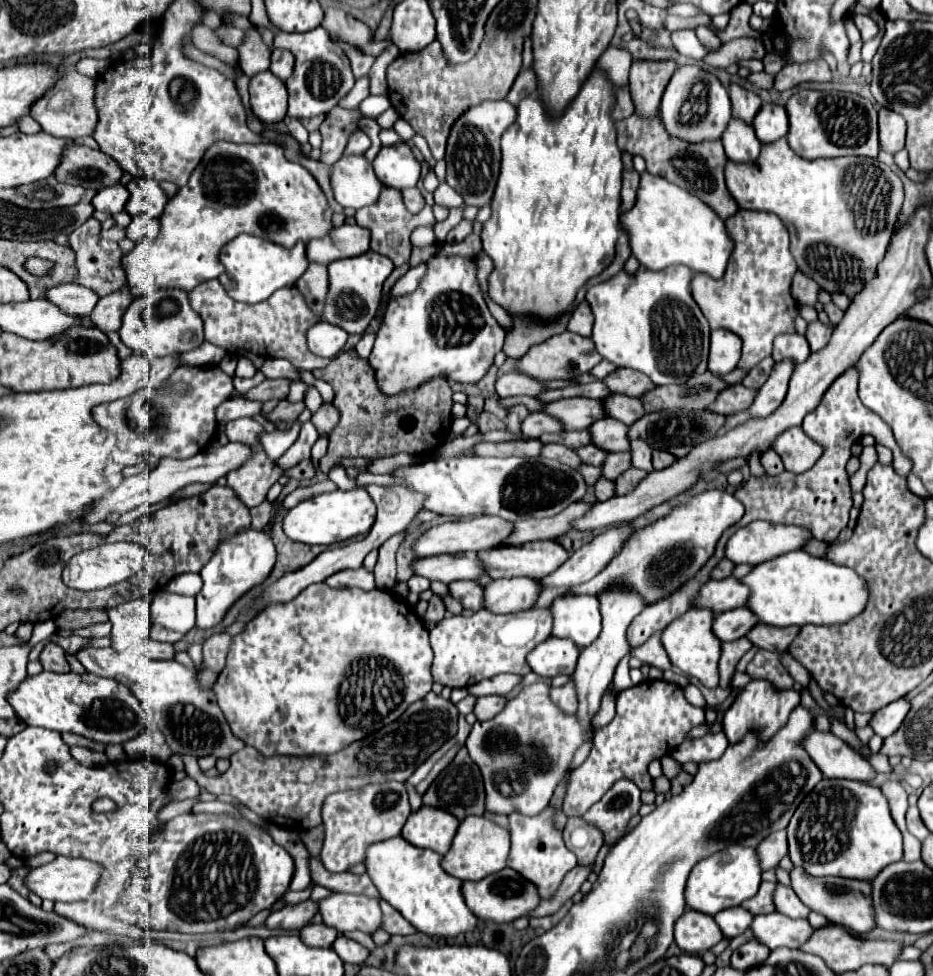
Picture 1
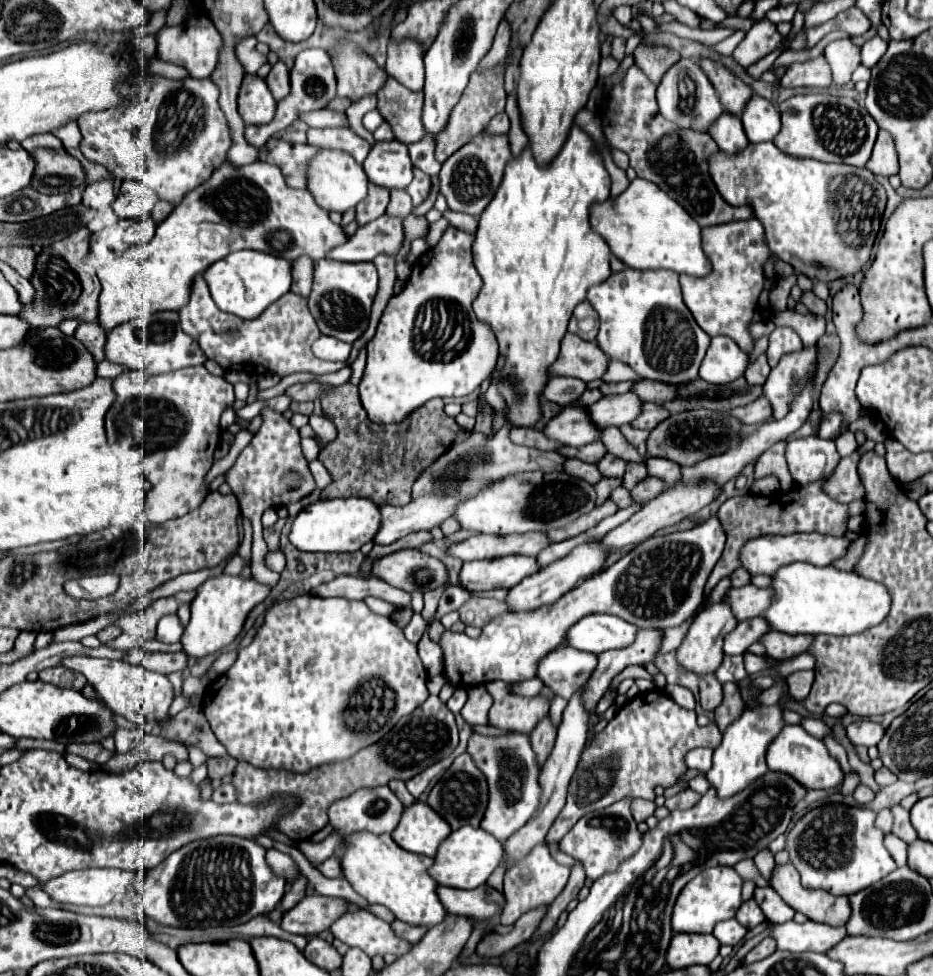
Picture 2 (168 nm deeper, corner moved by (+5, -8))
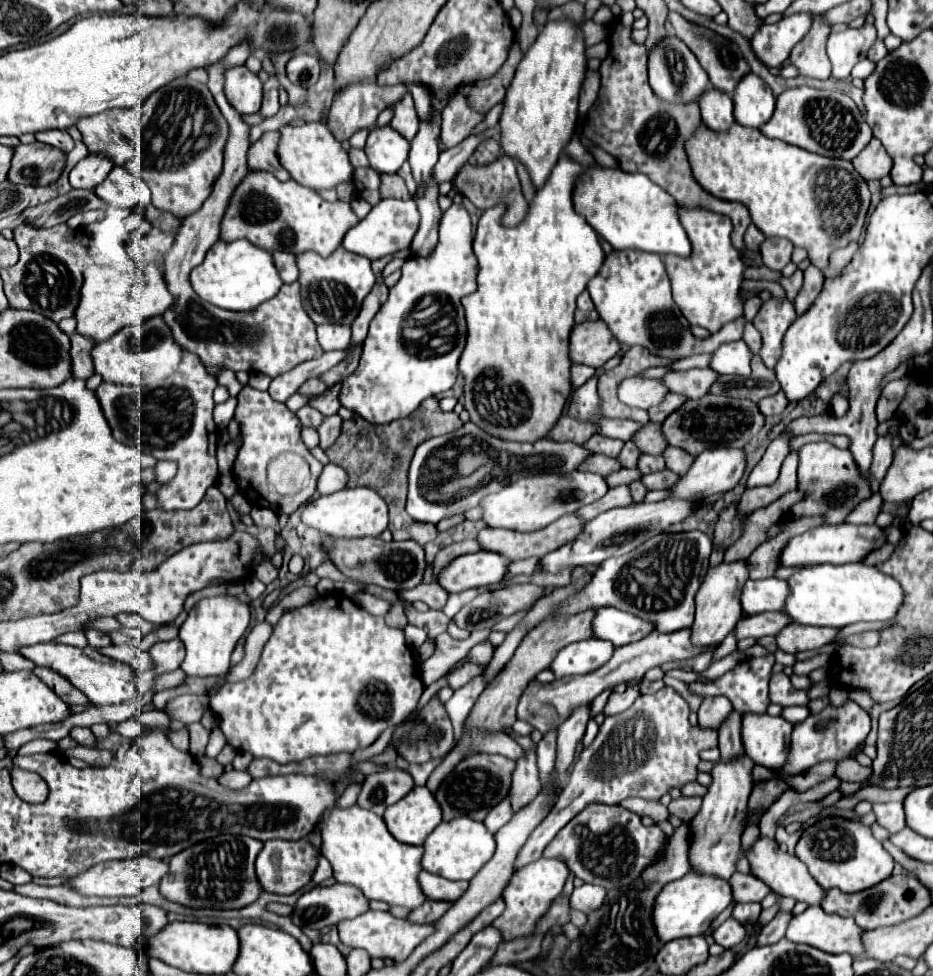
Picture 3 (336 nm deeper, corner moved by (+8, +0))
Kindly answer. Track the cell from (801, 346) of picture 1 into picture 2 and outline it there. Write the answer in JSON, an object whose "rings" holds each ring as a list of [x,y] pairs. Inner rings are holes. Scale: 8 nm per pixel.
{"rings":[[[776,327],[770,333],[770,345],[766,351],[770,367],[776,367],[782,355],[788,355],[788,353],[794,353],[800,349],[802,349],[802,341],[790,327]]]}

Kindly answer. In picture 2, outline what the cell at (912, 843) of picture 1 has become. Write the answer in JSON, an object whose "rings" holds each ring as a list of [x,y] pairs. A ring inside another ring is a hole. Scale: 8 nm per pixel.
{"rings":[[[890,833],[890,835],[886,835],[884,845],[886,845],[886,849],[890,851],[890,855],[894,857],[896,865],[906,865],[906,843],[904,843],[902,839],[898,839],[898,837],[894,837],[894,835]]]}

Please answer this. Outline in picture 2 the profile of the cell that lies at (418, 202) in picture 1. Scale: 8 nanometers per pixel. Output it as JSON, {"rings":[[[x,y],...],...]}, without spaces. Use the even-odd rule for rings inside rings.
{"rings":[[[392,191],[390,193],[390,203],[388,203],[388,209],[386,209],[386,215],[390,217],[408,217],[412,213],[414,205],[412,205],[412,199],[406,191]]]}

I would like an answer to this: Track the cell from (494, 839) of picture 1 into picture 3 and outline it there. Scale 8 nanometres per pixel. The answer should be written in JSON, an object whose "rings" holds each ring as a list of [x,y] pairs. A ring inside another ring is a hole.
{"rings":[[[457,817],[455,821],[443,821],[435,831],[427,835],[423,843],[423,869],[445,879],[469,881],[475,873],[493,857],[495,853],[495,837],[487,831],[487,827],[471,817]]]}

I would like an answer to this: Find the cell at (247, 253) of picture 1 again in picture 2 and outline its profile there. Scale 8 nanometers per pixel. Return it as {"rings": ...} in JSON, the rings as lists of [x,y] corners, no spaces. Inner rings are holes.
{"rings":[[[234,251],[206,269],[204,279],[210,287],[210,295],[220,311],[234,313],[242,319],[256,319],[270,303],[290,291],[292,263],[260,251]]]}

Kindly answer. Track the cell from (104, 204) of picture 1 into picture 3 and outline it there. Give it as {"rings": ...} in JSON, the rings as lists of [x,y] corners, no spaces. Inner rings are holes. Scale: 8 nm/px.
{"rings":[[[87,155],[85,159],[81,159],[71,175],[71,187],[75,189],[95,189],[99,183],[105,181],[105,177],[109,175],[109,171],[113,169],[113,163],[109,157],[103,155]]]}

